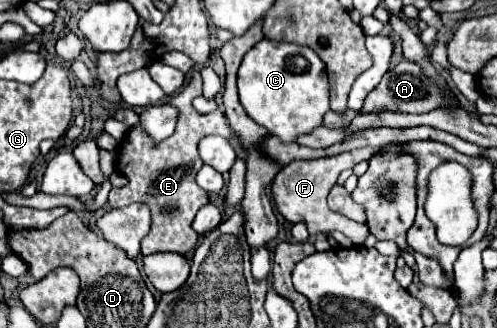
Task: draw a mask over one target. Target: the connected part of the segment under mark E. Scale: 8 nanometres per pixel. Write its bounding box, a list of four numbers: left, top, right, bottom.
[108,70,234,254]

